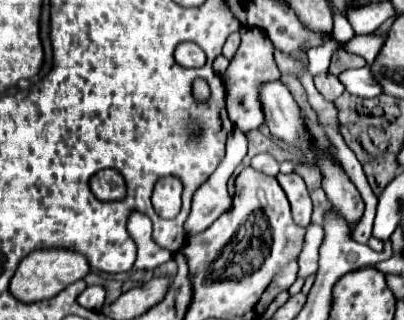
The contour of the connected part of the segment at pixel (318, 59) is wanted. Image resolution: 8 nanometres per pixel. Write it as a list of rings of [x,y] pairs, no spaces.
[[[330,41],[330,43],[326,43],[326,45],[322,45],[322,47],[316,47],[316,49],[310,49],[308,53],[306,53],[306,57],[308,57],[308,61],[310,61],[310,65],[308,65],[308,71],[312,73],[312,75],[318,75],[318,73],[322,73],[322,71],[328,71],[328,65],[330,65],[330,55],[332,55],[332,51],[336,49],[336,41]]]

